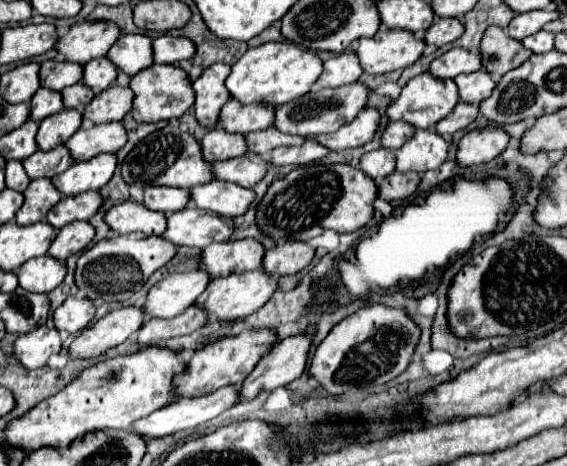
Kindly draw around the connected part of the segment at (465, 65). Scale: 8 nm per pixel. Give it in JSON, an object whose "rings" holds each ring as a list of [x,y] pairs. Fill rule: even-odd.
{"rings":[[[453,47],[431,63],[429,73],[439,79],[453,79],[461,73],[479,71],[483,67],[481,61],[483,59],[479,59],[479,51],[467,51],[465,47]]]}

